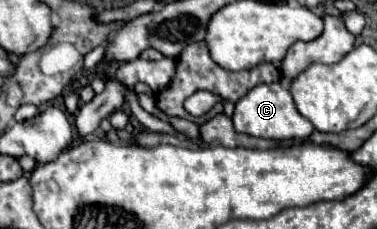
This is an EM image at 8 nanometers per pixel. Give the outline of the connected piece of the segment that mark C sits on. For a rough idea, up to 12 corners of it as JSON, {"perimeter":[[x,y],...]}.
{"perimeter":[[280,84],[236,102],[234,128],[286,140],[314,132]]}

